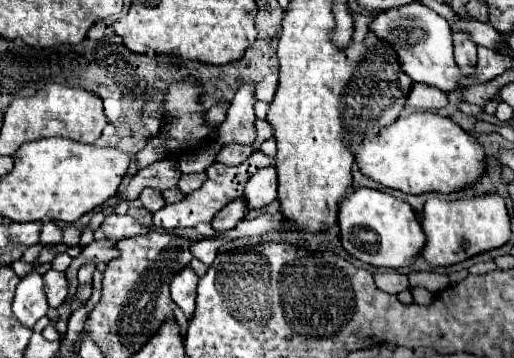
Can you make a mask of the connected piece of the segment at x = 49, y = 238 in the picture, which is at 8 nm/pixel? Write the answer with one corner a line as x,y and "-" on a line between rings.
46,222
42,226
40,242
42,244
60,244
62,242
62,228
58,228
54,222

